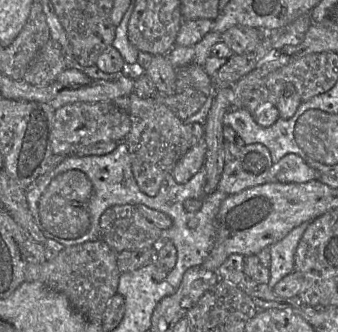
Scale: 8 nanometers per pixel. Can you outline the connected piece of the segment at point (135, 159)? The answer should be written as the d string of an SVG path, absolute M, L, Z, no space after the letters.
M134 91L128 95L130 131L124 141L128 146L134 178L140 190L156 196L162 181L171 173L179 159L195 144L203 140L204 126L200 123L184 124L167 106L153 96L142 98Z

